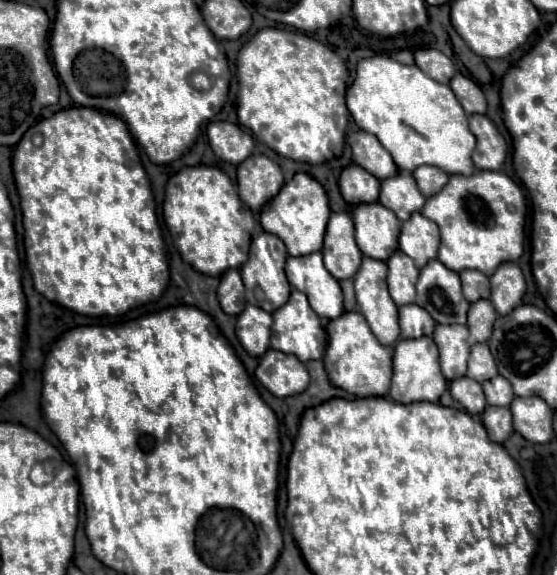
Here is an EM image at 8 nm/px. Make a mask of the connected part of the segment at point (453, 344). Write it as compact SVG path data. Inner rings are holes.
M437 325L433 339L439 349L439 363L443 375L451 381L463 377L469 359L469 331L465 325Z

